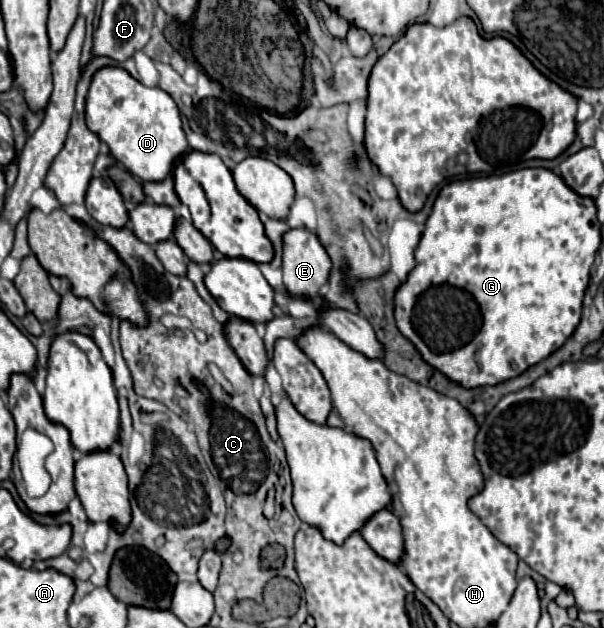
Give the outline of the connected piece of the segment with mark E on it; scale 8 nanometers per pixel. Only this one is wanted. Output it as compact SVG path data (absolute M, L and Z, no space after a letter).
M290 228L282 236L282 270L284 270L284 288L300 300L312 300L318 296L318 288L328 280L332 262L326 248L320 244L318 236L308 228Z

